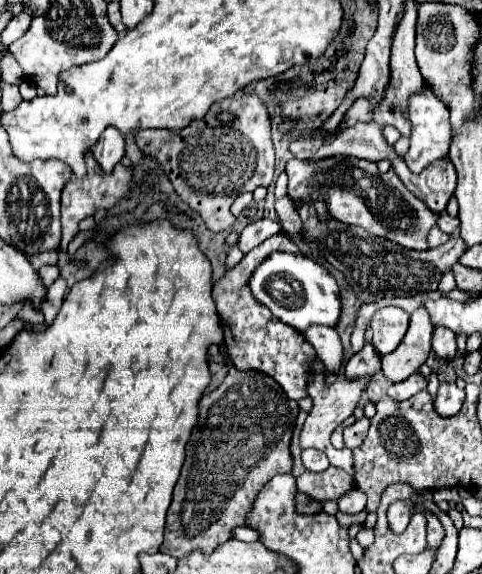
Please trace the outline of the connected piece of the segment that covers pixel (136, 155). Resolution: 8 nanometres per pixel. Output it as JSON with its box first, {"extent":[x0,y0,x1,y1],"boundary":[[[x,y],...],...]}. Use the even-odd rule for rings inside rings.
{"extent":[126,136,142,166],"boundary":[[[128,136],[128,138],[126,138],[126,156],[132,160],[134,166],[138,166],[138,162],[142,160],[142,152],[136,148],[134,136]]]}

